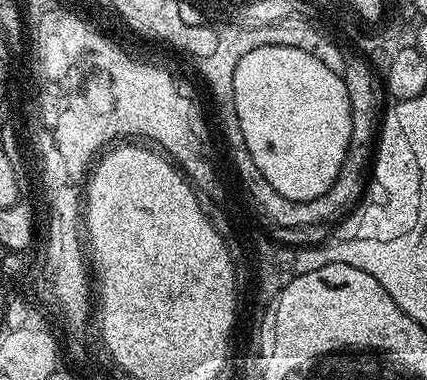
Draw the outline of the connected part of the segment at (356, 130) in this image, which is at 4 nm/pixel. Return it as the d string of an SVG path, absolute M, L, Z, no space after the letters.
M351 126L351 143L347 149L351 152L351 158L345 156L341 172L337 180L333 180L326 194L317 196L308 202L294 202L281 196L281 192L274 190L268 181L261 180L259 184L261 187L260 208L272 218L275 226L285 228L306 228L309 224L324 225L342 219L344 215L359 205L365 193L365 183L368 181L369 171L373 166L373 147L376 142L377 134L372 132L371 126Z

